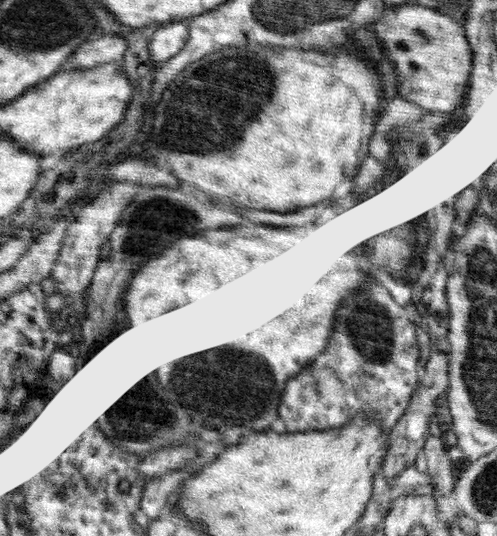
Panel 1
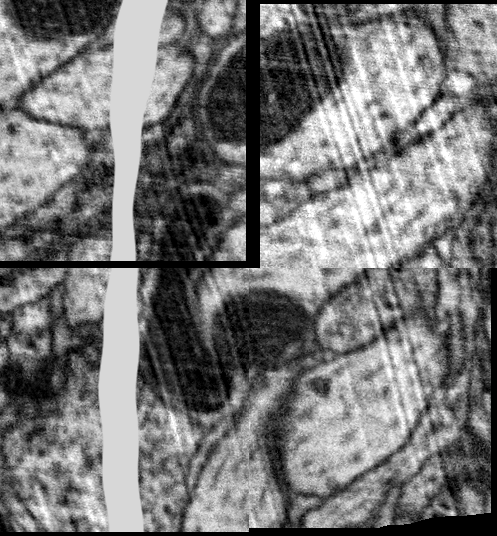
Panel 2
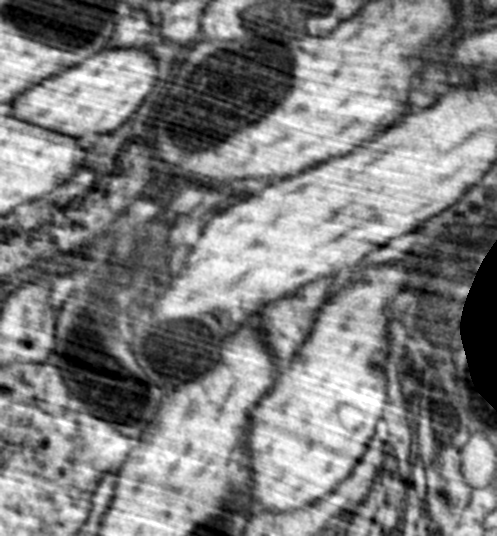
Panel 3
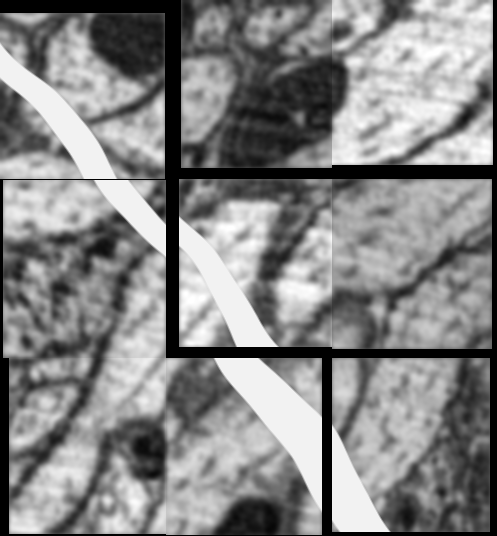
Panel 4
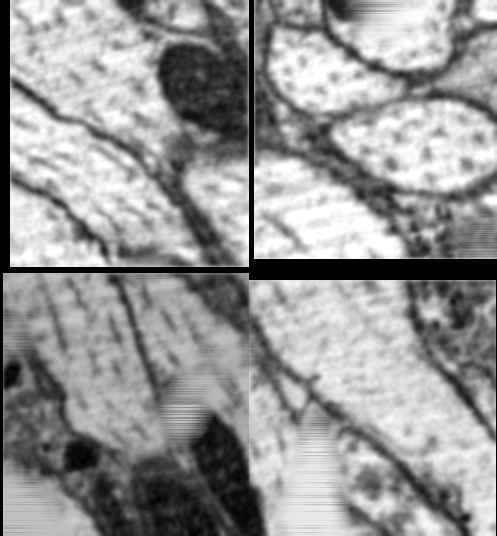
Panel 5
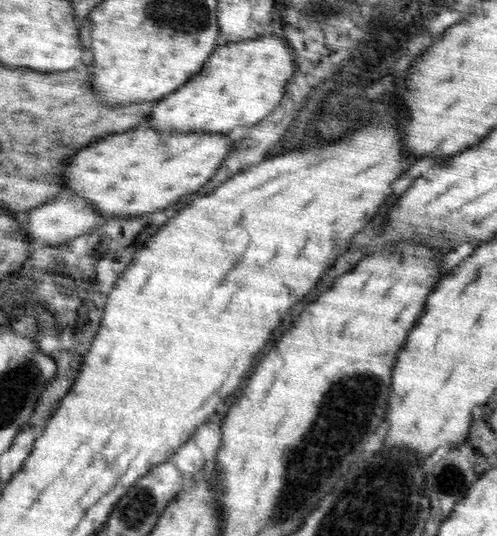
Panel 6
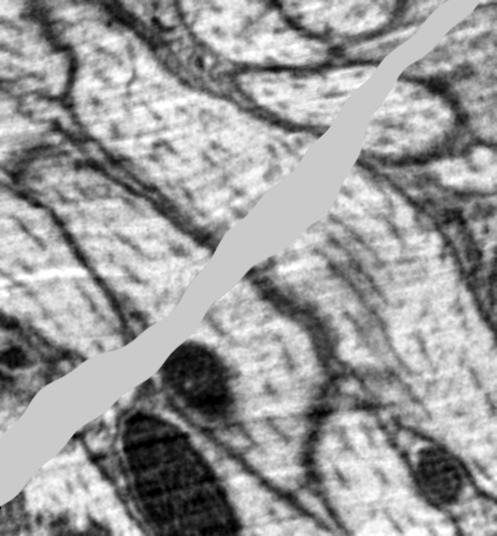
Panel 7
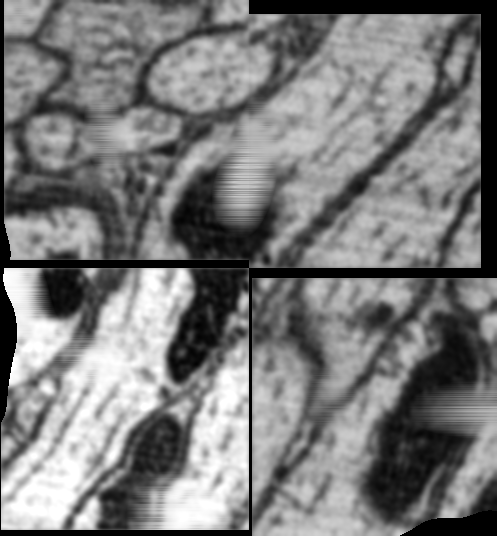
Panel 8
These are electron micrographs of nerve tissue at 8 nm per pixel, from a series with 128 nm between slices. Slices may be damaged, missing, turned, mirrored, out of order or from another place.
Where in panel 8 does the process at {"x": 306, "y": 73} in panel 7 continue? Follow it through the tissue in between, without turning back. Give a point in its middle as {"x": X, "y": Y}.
{"x": 218, "y": 71}

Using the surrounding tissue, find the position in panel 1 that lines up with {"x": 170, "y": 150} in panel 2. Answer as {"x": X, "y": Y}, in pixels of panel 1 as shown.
{"x": 130, "y": 157}

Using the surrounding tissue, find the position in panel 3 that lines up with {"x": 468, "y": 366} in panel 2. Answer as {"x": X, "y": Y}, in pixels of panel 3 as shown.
{"x": 387, "y": 409}

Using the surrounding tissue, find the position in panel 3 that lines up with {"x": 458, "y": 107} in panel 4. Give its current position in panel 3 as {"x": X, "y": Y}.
{"x": 423, "y": 84}

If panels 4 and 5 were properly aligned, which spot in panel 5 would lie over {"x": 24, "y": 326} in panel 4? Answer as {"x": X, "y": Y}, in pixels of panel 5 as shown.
{"x": 480, "y": 302}

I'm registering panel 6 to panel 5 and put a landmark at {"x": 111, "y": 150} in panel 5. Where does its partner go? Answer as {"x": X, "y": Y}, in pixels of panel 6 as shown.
{"x": 428, "y": 182}

